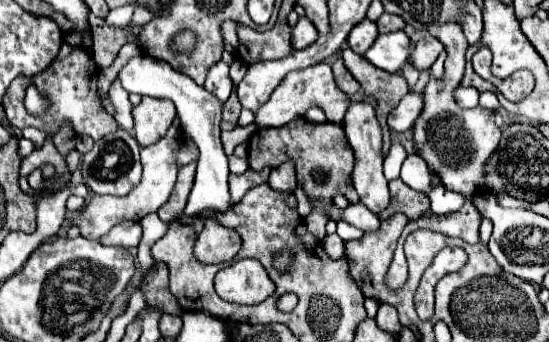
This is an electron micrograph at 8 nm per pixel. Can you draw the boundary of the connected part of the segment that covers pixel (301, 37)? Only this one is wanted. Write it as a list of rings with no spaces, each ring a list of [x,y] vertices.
[[[300,17],[298,23],[292,27],[292,47],[294,49],[306,49],[316,39],[318,39],[316,27],[306,17]]]

